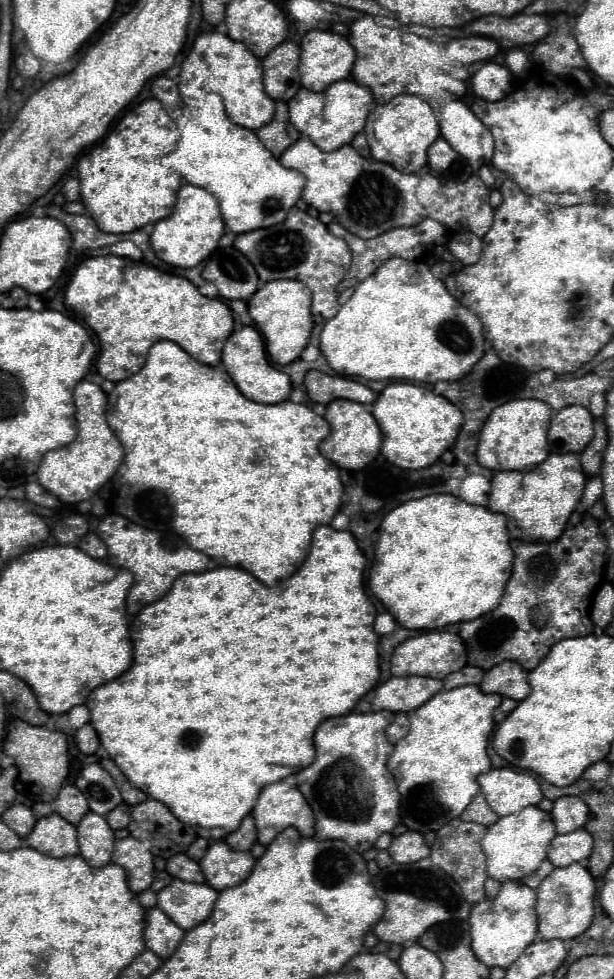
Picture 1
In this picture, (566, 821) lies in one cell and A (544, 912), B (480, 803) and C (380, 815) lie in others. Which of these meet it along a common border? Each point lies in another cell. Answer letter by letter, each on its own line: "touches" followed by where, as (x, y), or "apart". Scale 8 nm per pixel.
A: apart
B: apart
C: apart

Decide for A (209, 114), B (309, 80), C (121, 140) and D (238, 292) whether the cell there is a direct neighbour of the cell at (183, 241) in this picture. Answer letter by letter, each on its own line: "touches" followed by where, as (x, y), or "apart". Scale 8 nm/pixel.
A: touches (214, 197)
B: apart
C: touches (173, 207)
D: touches (210, 254)

